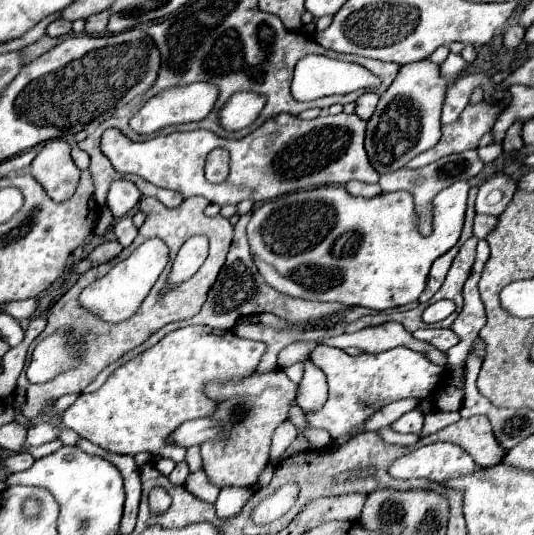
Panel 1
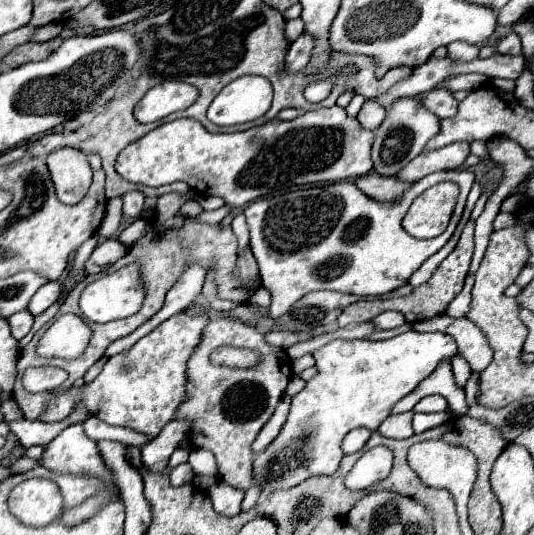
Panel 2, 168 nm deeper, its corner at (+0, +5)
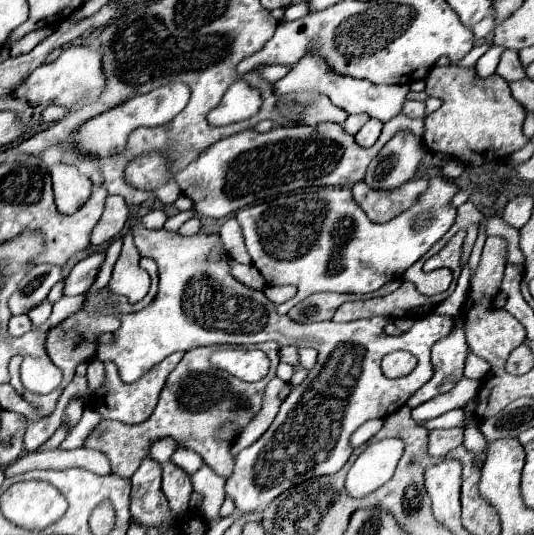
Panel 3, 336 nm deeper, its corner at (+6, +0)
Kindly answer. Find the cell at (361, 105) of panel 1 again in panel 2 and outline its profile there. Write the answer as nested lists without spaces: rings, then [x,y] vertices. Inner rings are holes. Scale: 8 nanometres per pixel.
[[[366,102],[366,106],[362,108],[362,112],[358,114],[358,122],[366,128],[366,130],[376,130],[376,126],[380,126],[380,122],[384,122],[384,114],[386,110],[376,104],[376,102]]]

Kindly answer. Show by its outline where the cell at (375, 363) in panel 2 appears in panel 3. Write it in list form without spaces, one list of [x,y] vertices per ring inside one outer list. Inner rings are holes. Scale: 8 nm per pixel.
[[[138,217],[132,219],[130,231],[140,255],[152,257],[158,263],[160,291],[150,307],[124,315],[120,329],[114,333],[114,343],[100,343],[94,355],[98,361],[114,361],[124,383],[136,381],[170,353],[188,351],[198,345],[256,345],[276,341],[280,347],[294,345],[318,351],[316,365],[282,401],[270,429],[256,443],[236,455],[234,475],[226,481],[226,495],[242,513],[266,509],[280,493],[306,479],[338,473],[352,453],[348,437],[362,423],[380,417],[384,419],[400,409],[406,399],[432,377],[430,349],[438,339],[448,337],[454,325],[452,317],[438,317],[432,313],[426,315],[426,319],[418,319],[398,337],[384,335],[382,329],[388,323],[386,317],[350,323],[322,321],[300,325],[288,315],[276,315],[274,305],[262,291],[242,287],[242,283],[234,281],[226,267],[228,255],[214,265],[204,261],[212,247],[222,245],[218,235],[200,233],[196,237],[182,237],[178,233],[168,233],[166,229],[150,231]],[[392,351],[412,353],[418,359],[414,371],[400,379],[384,377],[380,361]]]

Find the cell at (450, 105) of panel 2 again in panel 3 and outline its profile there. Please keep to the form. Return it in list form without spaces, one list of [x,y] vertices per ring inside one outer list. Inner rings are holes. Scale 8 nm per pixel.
[[[406,101],[402,111],[404,111],[404,115],[408,115],[408,117],[420,119],[420,117],[424,117],[424,113],[426,113],[426,105],[424,105],[422,101]]]

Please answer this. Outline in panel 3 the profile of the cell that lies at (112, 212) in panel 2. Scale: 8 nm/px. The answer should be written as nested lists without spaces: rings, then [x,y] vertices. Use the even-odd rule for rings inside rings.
[[[118,195],[106,197],[106,209],[102,213],[102,219],[92,231],[92,245],[102,245],[114,239],[122,231],[126,219],[128,219],[128,205],[124,203],[124,199]]]

